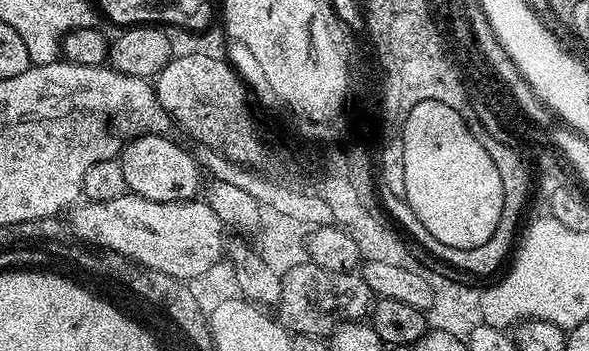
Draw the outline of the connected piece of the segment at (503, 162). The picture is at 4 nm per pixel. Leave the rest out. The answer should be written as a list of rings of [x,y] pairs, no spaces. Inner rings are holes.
[[[469,117],[466,124],[469,127],[469,135],[473,135],[473,139],[477,139],[477,143],[481,143],[481,147],[485,147],[485,151],[489,154],[489,159],[493,159],[493,167],[497,167],[497,175],[501,175],[501,191],[503,192],[503,210],[501,211],[501,219],[497,223],[497,231],[493,231],[493,235],[489,235],[489,239],[485,239],[485,243],[481,243],[481,247],[476,249],[457,249],[453,253],[457,268],[483,277],[486,273],[496,272],[495,274],[498,274],[504,268],[505,262],[508,260],[509,254],[517,241],[517,230],[520,228],[519,219],[525,213],[519,208],[519,204],[524,199],[529,198],[529,190],[528,183],[526,183],[526,174],[523,173],[523,166],[519,163],[519,158],[514,153],[511,153],[510,149],[504,149],[503,145],[496,144],[496,141],[487,136],[487,133],[484,133],[479,125],[476,125],[474,117]]]

